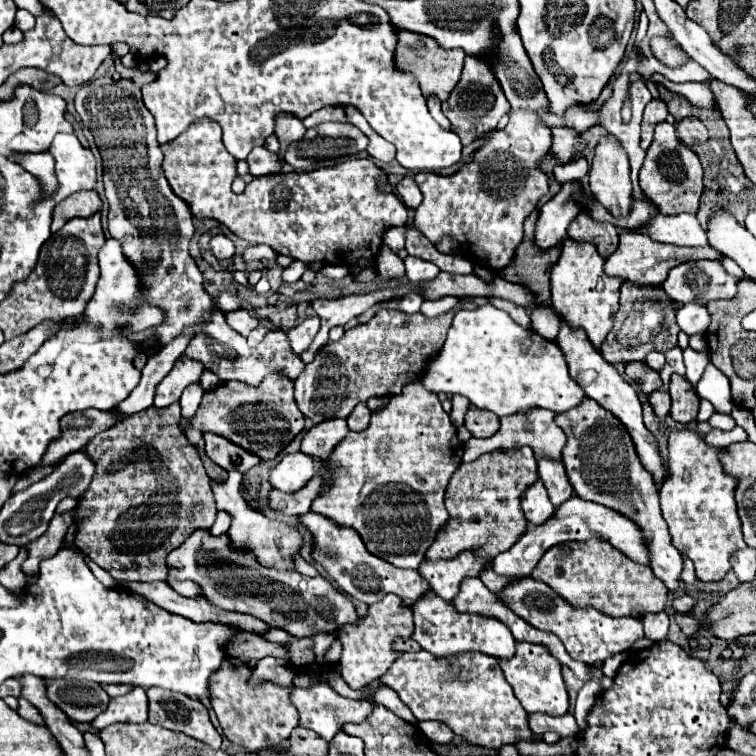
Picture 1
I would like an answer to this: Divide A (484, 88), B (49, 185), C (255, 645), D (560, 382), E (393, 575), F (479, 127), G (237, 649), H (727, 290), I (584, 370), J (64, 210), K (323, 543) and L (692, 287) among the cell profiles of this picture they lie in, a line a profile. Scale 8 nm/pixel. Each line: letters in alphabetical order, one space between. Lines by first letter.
A F
B
C G
D
E K
H L
I
J

